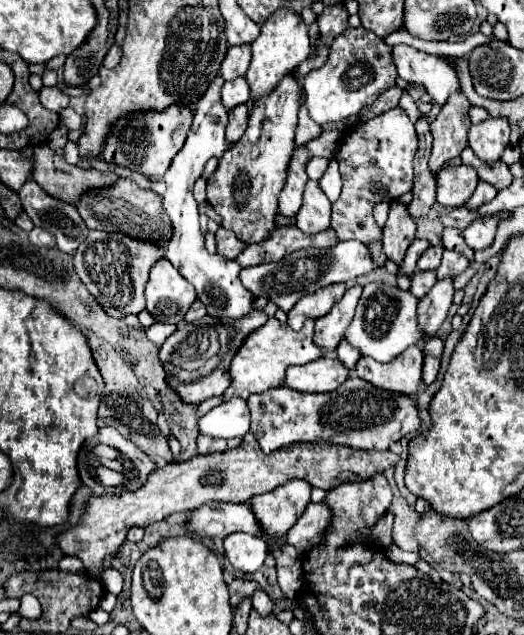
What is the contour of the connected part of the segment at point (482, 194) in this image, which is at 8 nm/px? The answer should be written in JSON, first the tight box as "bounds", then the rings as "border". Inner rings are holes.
{"bounds":[465,182,497,210],"border":[[[479,182],[475,194],[469,198],[469,202],[465,204],[465,208],[469,208],[469,210],[477,210],[481,204],[491,202],[495,196],[497,196],[497,190],[495,190],[493,186],[489,186],[487,182]]]}

